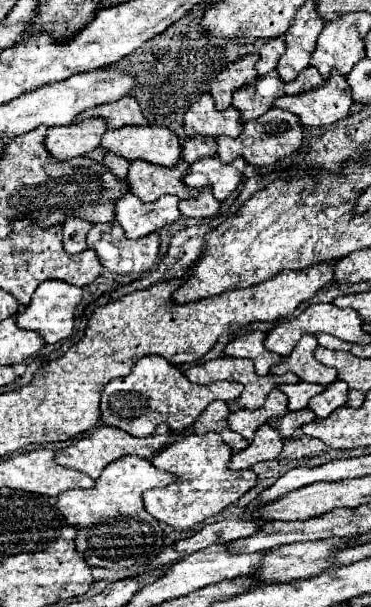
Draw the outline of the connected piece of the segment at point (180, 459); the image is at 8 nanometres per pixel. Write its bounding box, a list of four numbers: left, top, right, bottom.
[142,433,256,531]

